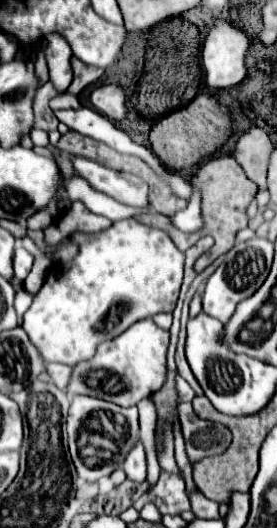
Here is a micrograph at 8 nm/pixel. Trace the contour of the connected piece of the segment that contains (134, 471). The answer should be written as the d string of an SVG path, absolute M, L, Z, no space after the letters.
M141 441L133 445L129 455L125 457L125 473L133 481L145 481L147 477L147 459L145 459L145 447Z

